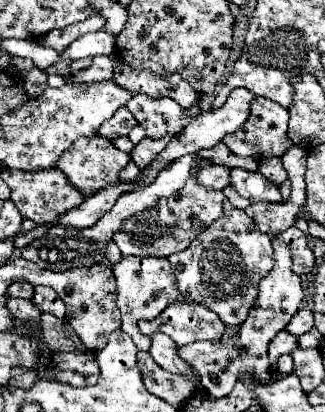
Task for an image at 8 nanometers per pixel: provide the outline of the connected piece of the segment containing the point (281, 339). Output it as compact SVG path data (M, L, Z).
M286 330L278 332L274 342L270 342L270 362L272 362L272 368L276 368L278 356L282 356L284 352L292 352L296 348L298 348L298 338L296 336L290 336Z

